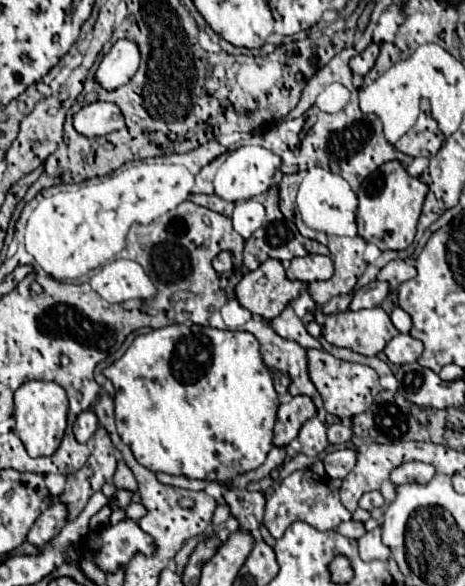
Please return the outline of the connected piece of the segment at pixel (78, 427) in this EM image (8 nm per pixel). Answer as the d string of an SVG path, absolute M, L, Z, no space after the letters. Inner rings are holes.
M87 410L87 412L81 412L79 416L77 416L77 420L75 420L75 424L73 424L73 432L75 432L75 438L79 440L79 442L87 442L95 432L97 432L97 426L99 426L99 422L97 422L97 416L95 416L95 412L93 410Z

